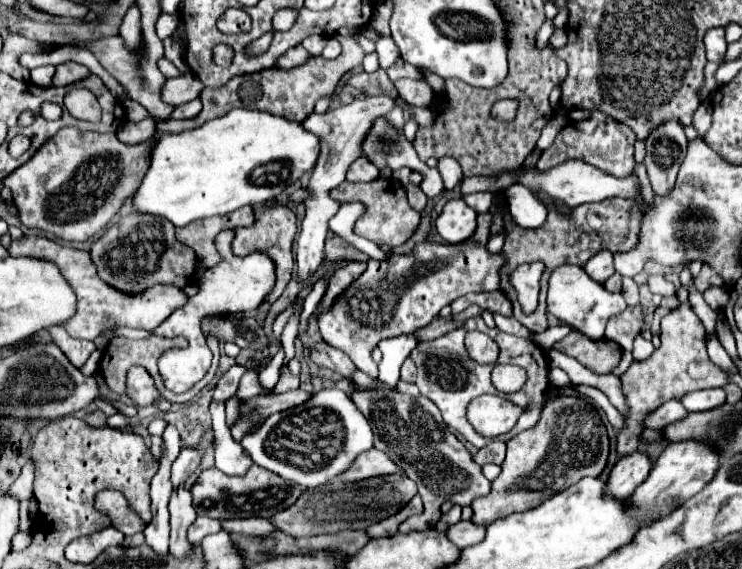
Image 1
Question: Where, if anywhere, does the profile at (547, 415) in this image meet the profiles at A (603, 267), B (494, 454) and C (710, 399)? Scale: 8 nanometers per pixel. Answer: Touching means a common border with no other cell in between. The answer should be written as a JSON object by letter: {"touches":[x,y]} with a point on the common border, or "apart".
{"A":"apart","B":{"touches":[505,453]},"C":"apart"}

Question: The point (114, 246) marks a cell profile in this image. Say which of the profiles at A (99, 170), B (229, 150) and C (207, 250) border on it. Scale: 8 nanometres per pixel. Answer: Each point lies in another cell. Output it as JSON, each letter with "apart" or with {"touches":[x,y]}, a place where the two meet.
{"A":{"touches":[105,228]},"B":{"touches":[157,216]},"C":{"touches":[183,243]}}

